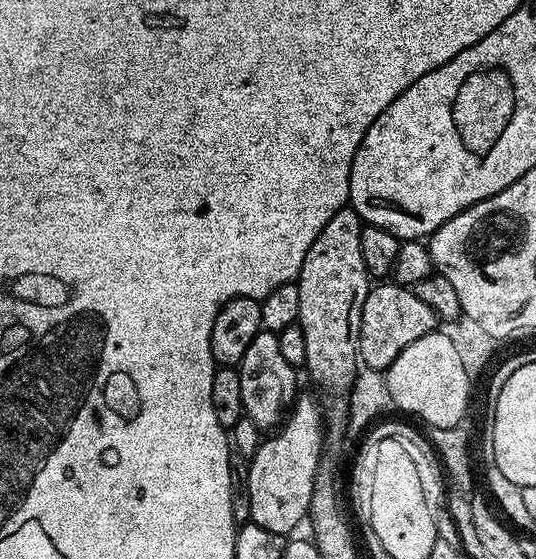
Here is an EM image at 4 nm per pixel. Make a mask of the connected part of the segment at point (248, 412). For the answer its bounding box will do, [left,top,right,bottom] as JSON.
[238,331,297,431]

